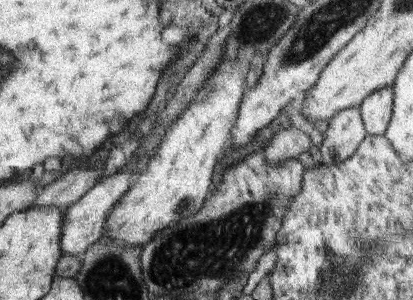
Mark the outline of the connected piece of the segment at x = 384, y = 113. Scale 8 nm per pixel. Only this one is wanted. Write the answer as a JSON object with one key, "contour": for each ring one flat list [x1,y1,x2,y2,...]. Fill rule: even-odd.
{"contour":[[388,86,372,92,361,103,362,123,367,135,384,135,392,117,394,98,393,87]]}

